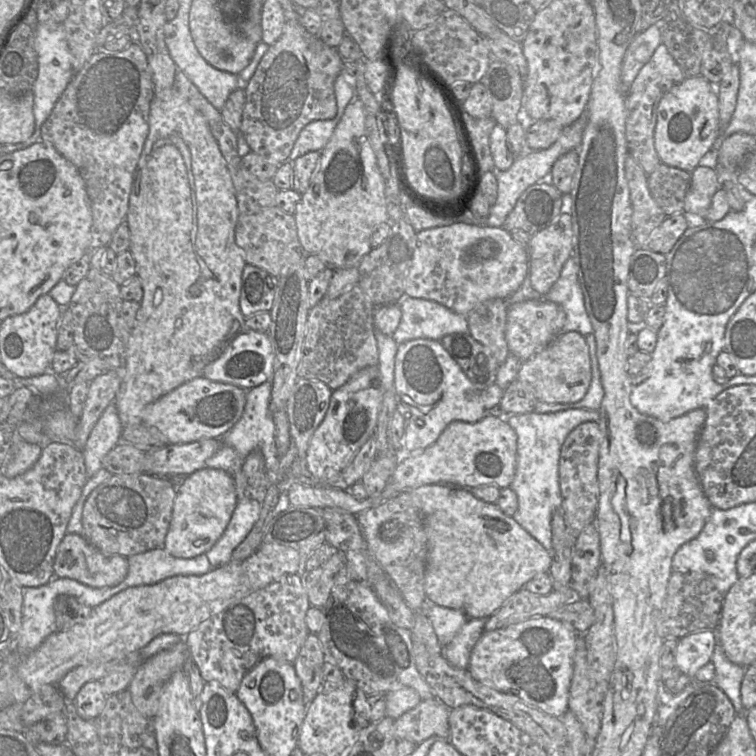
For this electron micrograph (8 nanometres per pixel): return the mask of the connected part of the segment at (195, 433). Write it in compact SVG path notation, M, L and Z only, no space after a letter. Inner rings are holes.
M200 376L180 385L148 405L143 410L142 422L157 428L167 444L221 438L241 418L245 404L246 390L243 388Z

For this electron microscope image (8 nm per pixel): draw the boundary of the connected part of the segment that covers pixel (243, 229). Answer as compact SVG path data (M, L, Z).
M178 70L172 89L175 89L204 117L217 142L236 194L238 219L235 226L235 243L243 251L246 263L278 277L284 267L305 261L308 254L299 242L293 215L286 214L275 204L275 197L279 190L272 181L260 181L242 168L242 157L239 156L237 150L237 134L224 123L220 111L209 104L198 89Z

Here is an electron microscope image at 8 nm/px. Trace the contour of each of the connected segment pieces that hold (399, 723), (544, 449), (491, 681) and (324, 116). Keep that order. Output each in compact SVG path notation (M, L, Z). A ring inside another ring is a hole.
M437 698L423 700L394 721L395 737L398 741L408 740L416 745L432 736L449 740L450 711Z
M577 408L558 412L538 413L536 411L523 414L507 414L508 424L517 434L517 464L514 478L509 485L517 494L518 507L512 517L545 549L552 551L551 516L553 511L559 510L562 504L562 495L559 485L559 458L561 446L567 435L579 424L586 421L597 421L600 418L599 410Z
M551 616L535 617L504 628L485 631L471 652L468 670L475 680L501 692L514 694L527 704L561 719L569 711L569 691L579 635L568 624Z
M299 15L297 18L288 18L284 26L282 35L273 45L269 46L269 49L266 51L261 61L259 62L253 76L246 83L244 88L244 108L238 136L244 138L244 140L250 147L250 151L261 155L267 158L268 160L274 160L277 163L286 162L289 158L289 155L299 133L308 123L317 120L328 120L334 118L337 114L337 103L334 92L334 83L336 78L342 71L343 63L344 61L340 57L337 48L329 47L323 41L321 41L319 37L315 37L309 32L307 32L306 29L299 22Z

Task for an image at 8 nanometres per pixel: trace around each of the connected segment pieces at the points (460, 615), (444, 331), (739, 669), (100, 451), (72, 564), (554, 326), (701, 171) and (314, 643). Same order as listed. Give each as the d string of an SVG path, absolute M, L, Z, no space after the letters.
M437 604L426 605L426 614L432 623L438 641L447 646L469 619L460 609L452 609Z
M405 293L397 303L402 312L399 326L392 334L397 344L418 338L441 340L449 334L469 332L467 315L460 315L436 301L410 297Z
M716 643L711 657L715 666L714 685L720 688L734 706L736 714L745 714L741 702L740 687L745 673L744 667L731 662L720 643Z
M113 402L101 414L82 450L87 478L102 468L103 458L121 442L122 431L123 427Z
M66 533L60 542L53 564L54 575L70 578L95 588L112 587L121 583L128 573L128 557L108 555L89 543L83 535Z
M526 300L508 306L505 337L510 354L526 361L545 348L559 333L566 321L565 311L549 300Z
M697 166L691 173L691 183L684 201L684 212L704 217L714 194L722 185L715 169Z
M309 634L293 666L301 681L302 700L306 709L323 687L323 665L325 663L321 642L317 634Z

